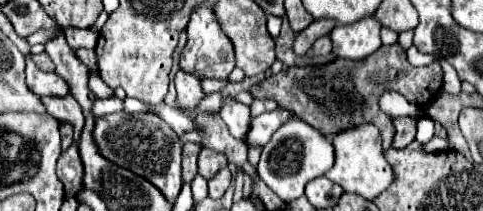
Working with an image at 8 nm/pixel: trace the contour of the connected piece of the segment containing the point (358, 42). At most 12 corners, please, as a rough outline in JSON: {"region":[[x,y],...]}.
{"region":[[361,19],[331,31],[333,53],[365,59],[381,47],[379,21]]}

